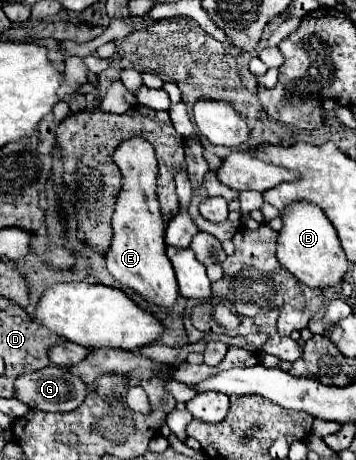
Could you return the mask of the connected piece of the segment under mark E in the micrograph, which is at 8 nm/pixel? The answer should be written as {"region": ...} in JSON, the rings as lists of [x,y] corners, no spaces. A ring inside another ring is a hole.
{"region":[[[144,137],[124,139],[112,153],[114,163],[122,173],[122,189],[116,197],[116,207],[112,215],[112,243],[106,253],[108,271],[120,283],[134,289],[146,301],[160,307],[172,307],[178,299],[176,279],[172,273],[172,263],[166,257],[164,245],[164,219],[160,213],[160,203],[156,195],[158,163],[152,145]]]}

